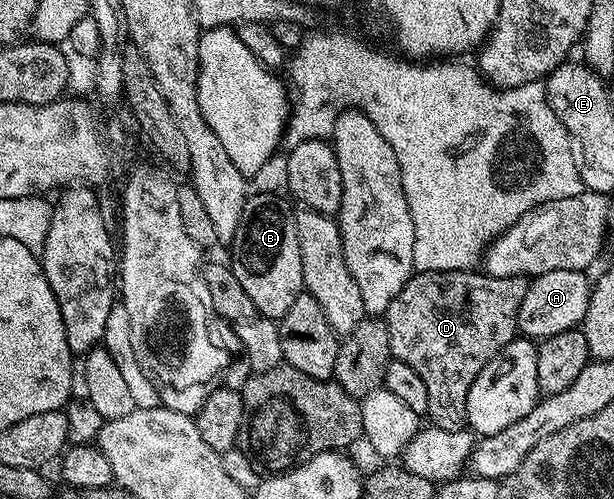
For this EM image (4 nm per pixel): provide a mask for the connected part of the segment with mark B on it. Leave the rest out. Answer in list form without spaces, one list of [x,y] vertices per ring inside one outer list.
[[[256,193],[248,197],[230,249],[230,265],[234,276],[238,276],[242,289],[248,293],[250,300],[254,300],[259,317],[279,320],[289,310],[290,304],[294,304],[294,300],[305,293],[296,219],[282,199],[272,194]]]

